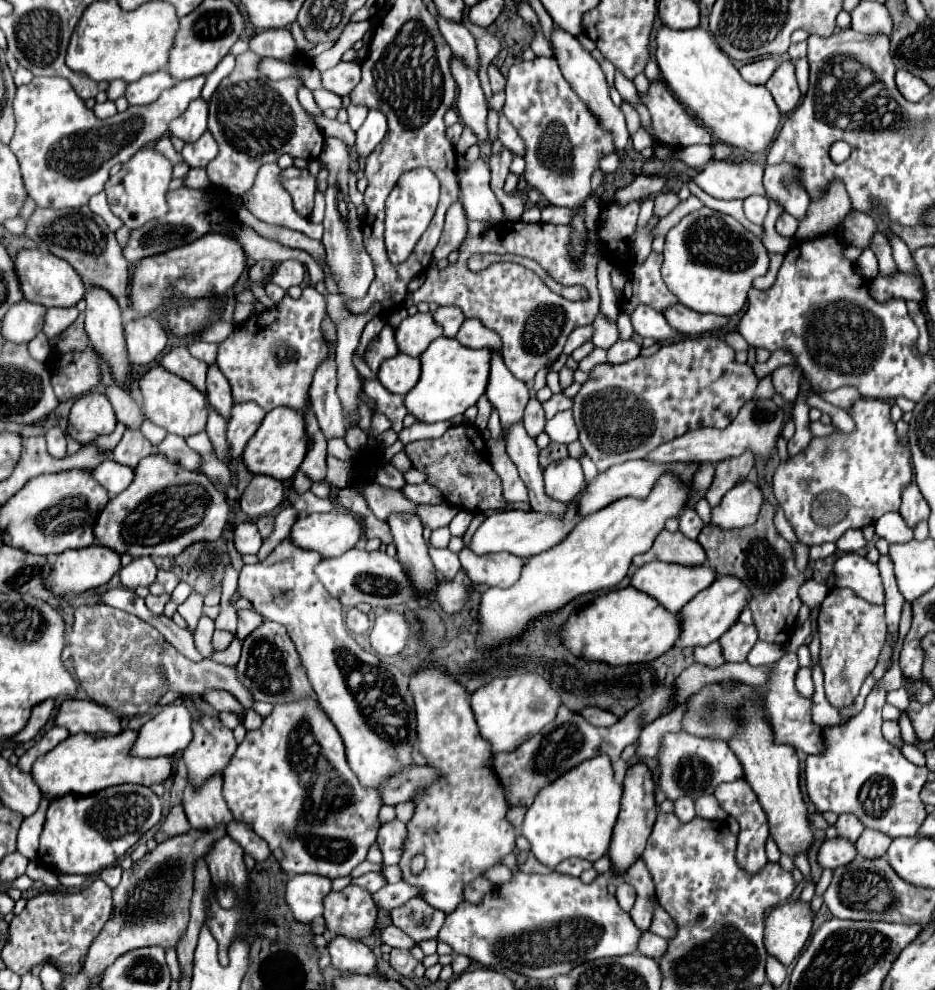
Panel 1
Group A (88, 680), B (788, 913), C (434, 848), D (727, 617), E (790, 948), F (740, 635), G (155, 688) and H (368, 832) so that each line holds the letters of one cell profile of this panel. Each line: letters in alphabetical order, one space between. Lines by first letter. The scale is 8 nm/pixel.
A G
B E
C
D
F
H

